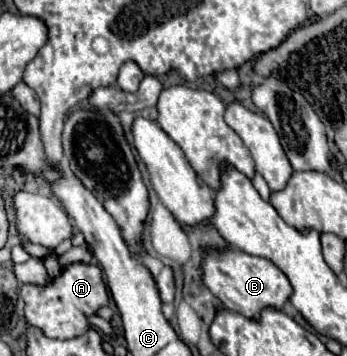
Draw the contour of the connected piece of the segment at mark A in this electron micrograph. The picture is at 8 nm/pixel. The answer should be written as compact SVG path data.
M72 264L66 270L62 270L60 278L52 280L44 288L24 284L20 288L20 296L26 304L24 316L28 324L38 326L50 338L74 338L84 334L90 328L86 316L96 314L100 306L108 304L102 272L98 266L92 266L92 264Z

